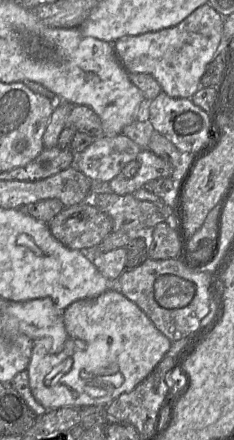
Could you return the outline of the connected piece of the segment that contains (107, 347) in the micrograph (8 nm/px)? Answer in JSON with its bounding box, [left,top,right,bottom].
[27,290,171,410]

